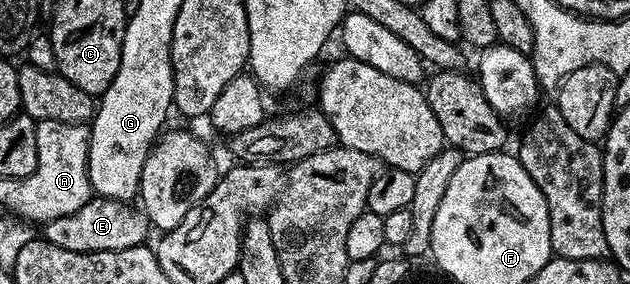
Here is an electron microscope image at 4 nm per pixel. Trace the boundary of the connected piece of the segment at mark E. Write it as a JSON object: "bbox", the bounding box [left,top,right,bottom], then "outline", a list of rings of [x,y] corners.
{"bbox":[41,197,152,253],"outline":[[[91,197],[76,214],[68,217],[56,217],[41,228],[41,238],[52,245],[60,245],[64,249],[72,249],[76,253],[89,251],[123,251],[133,247],[141,247],[147,242],[152,224],[146,212],[137,206],[121,199],[104,199]]]}

